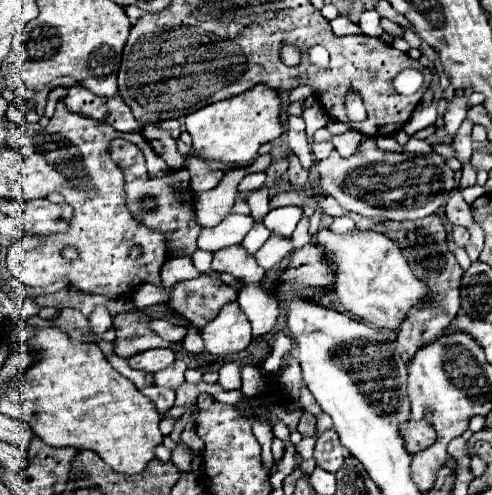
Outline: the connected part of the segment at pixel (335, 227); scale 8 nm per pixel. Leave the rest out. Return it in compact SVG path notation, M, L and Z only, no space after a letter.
M341 216L333 219L330 229L335 233L346 233L356 230L354 222L347 216Z

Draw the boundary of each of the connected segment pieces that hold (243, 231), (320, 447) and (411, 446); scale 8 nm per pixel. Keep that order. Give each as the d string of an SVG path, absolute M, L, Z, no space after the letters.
M228 214L218 226L204 228L198 236L198 248L216 252L226 246L232 246L234 240L244 240L250 232L250 226L254 226L252 216L240 216L240 214Z
M334 428L326 430L326 432L316 440L314 458L316 458L316 462L318 462L320 468L336 474L336 472L342 468L346 456L348 456L348 452L346 452L346 448L340 444Z
M410 420L404 428L404 440L408 444L408 452L416 454L420 450L426 450L436 442L436 432L426 420Z

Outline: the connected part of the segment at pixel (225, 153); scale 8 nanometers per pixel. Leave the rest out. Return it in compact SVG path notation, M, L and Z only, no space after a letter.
M256 84L254 88L234 98L204 106L202 110L188 114L184 118L184 124L192 136L194 154L204 160L224 160L224 162L248 162L256 158L258 148L262 144L272 142L282 134L280 106L282 100L276 90L272 90L266 84Z

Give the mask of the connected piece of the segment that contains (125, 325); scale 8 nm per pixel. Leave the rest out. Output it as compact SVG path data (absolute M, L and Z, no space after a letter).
M140 310L120 312L114 316L114 352L120 358L132 358L150 348L170 348L170 342L162 340L150 330L150 318Z

